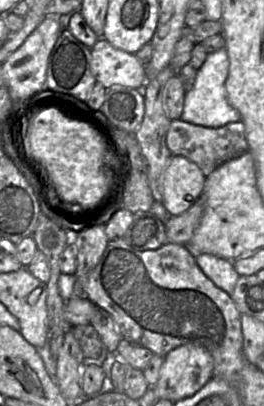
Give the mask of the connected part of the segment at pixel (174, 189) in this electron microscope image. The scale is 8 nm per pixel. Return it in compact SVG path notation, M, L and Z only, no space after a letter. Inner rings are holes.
M172 155L161 174L162 204L170 215L182 214L198 200L205 178L195 163Z

